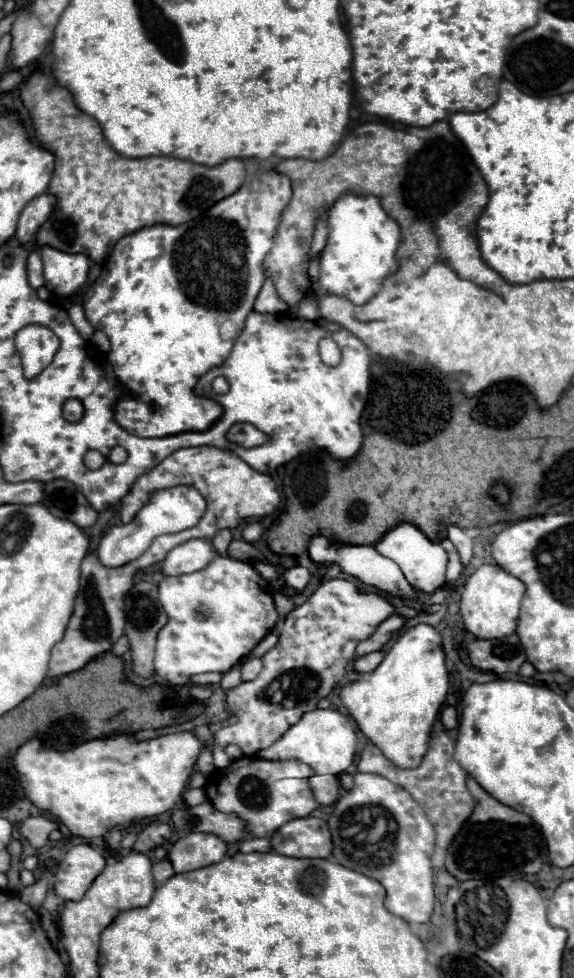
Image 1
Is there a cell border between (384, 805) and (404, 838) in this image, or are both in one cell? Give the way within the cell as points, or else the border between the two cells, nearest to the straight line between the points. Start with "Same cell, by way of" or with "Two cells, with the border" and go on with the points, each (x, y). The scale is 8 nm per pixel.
Same cell, by way of (402, 824)

